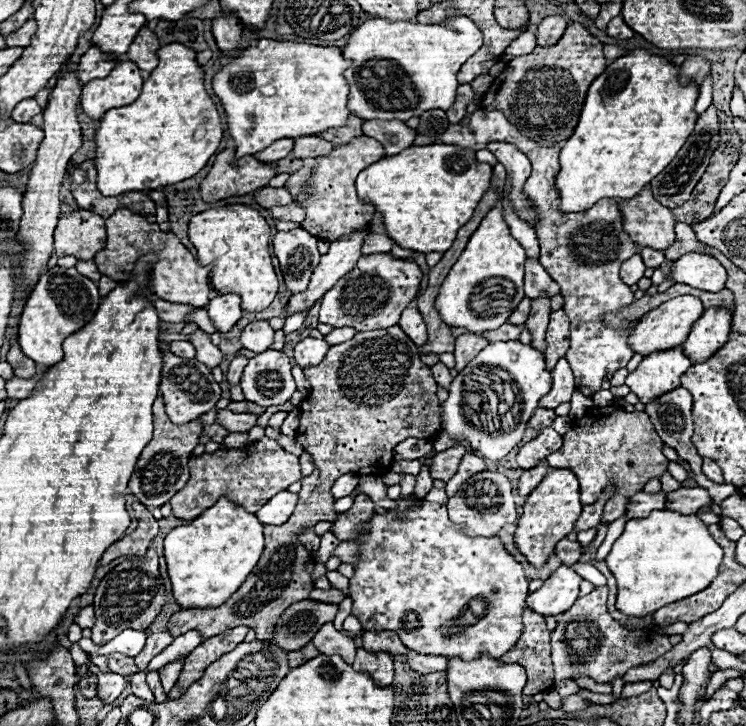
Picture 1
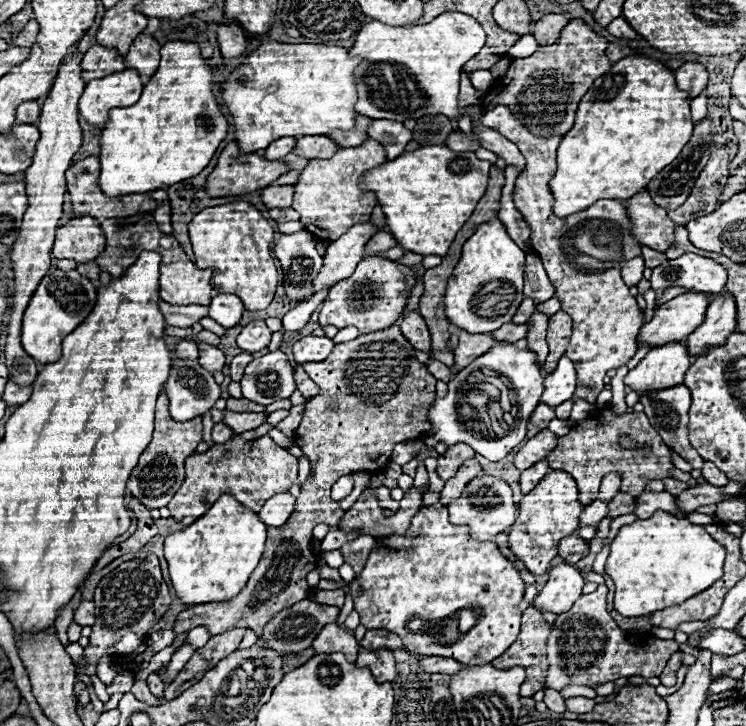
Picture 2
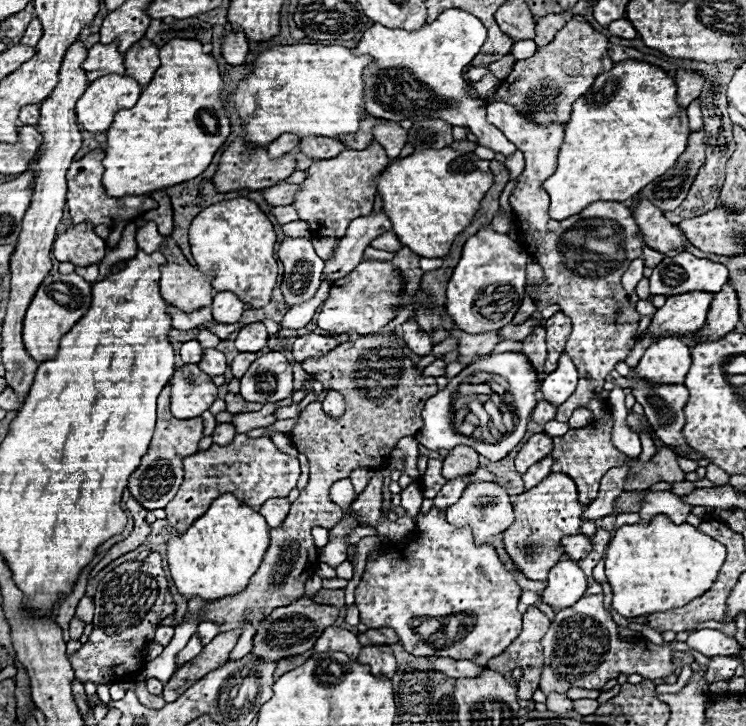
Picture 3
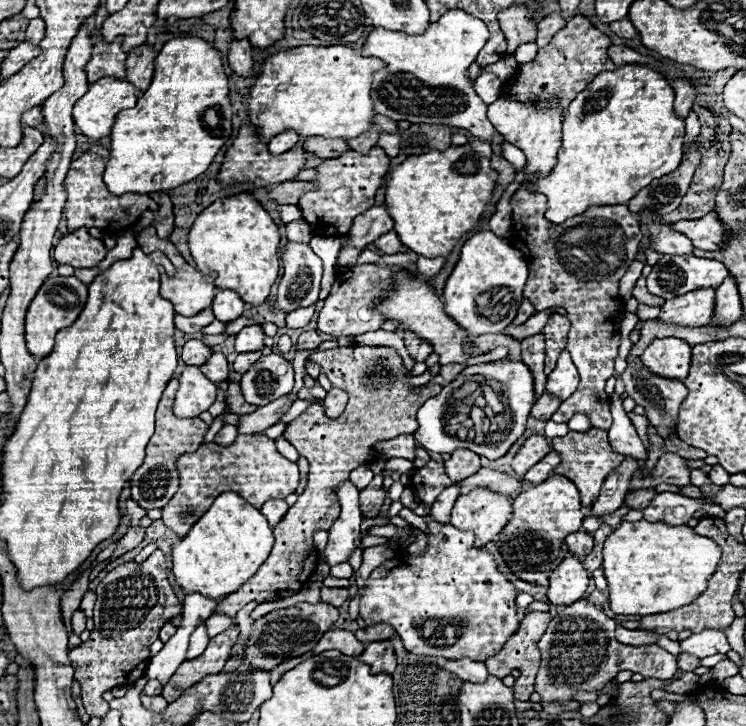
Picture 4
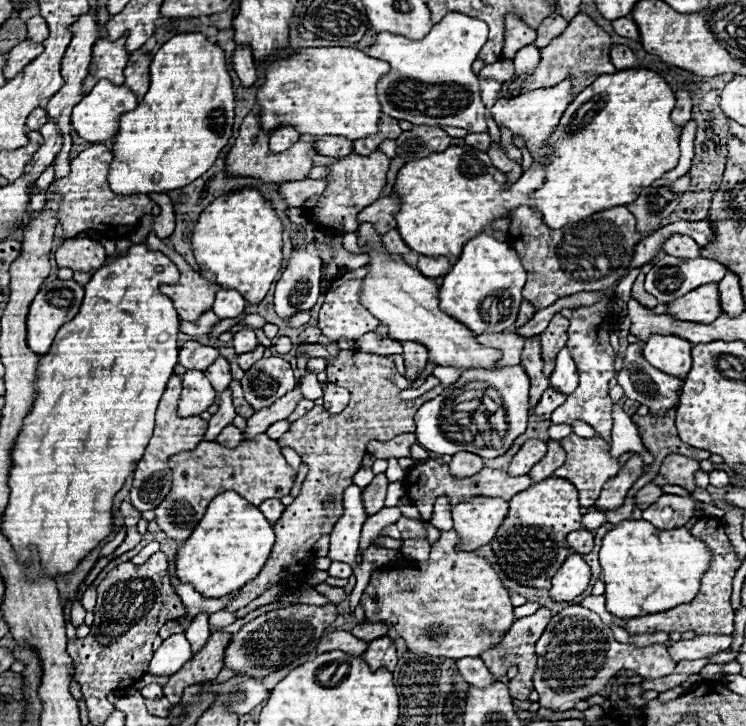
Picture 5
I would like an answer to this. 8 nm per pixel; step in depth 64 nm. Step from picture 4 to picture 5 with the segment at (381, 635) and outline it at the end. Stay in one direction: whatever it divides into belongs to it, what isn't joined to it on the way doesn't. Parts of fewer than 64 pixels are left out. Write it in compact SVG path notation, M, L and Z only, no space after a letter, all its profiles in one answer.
M362 622L362 624L358 624L358 626L352 630L352 634L354 634L356 638L366 640L366 642L372 642L372 640L376 640L376 638L382 638L382 636L386 636L386 632L388 632L388 624L384 624L384 622L376 622L376 624Z

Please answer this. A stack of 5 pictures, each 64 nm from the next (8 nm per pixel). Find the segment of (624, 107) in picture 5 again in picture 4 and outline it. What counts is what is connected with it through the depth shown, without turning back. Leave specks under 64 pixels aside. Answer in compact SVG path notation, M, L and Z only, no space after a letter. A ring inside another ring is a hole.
M626 64L626 66L620 66L616 68L614 72L602 72L598 74L590 86L586 86L586 90L582 90L574 100L572 104L568 106L568 112L564 114L562 118L562 144L560 144L560 150L558 150L558 162L556 166L552 168L552 172L544 178L536 178L536 180L524 180L520 184L520 188L524 186L528 192L538 192L538 194L544 194L548 198L548 210L546 210L546 220L550 220L552 224L562 224L566 222L568 218L574 218L574 216L580 216L584 214L590 206L612 206L612 204L626 204L628 200L632 200L636 196L638 190L642 190L644 186L648 186L652 180L656 178L662 178L670 172L674 172L678 166L680 166L680 160L682 160L682 142L684 142L684 120L676 118L674 116L674 90L670 88L668 80L646 68L646 66L638 66L638 64ZM450 146L442 152L406 158L386 180L386 206L402 244L426 258L448 256L460 238L482 220L496 180L498 172L490 168L490 158L476 154L470 146Z

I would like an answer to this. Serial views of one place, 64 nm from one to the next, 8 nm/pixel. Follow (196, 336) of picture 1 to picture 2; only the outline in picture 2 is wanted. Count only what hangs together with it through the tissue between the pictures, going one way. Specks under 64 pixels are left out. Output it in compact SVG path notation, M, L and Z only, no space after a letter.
M198 344L198 348L200 348L200 358L198 358L198 362L200 362L202 368L206 368L206 370L212 372L212 374L224 368L226 356L224 356L218 348L208 346L208 344Z

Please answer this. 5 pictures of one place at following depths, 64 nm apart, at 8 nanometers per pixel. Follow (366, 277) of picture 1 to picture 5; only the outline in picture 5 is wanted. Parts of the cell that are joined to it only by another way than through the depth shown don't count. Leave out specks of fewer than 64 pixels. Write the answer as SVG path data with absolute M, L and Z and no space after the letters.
M358 268L352 270L350 274L344 274L342 278L336 278L328 292L326 292L326 300L322 304L320 310L320 318L318 318L318 326L322 328L322 334L328 336L332 342L338 342L340 338L348 338L348 340L358 340L360 336L372 332L380 322L366 310L362 308L360 300L360 288L362 288L362 280L366 276L366 268Z

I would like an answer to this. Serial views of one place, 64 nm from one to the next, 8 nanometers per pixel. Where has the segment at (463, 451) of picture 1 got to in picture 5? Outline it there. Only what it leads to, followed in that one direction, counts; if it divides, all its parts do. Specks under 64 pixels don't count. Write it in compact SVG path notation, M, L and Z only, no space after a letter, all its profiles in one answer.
M458 452L458 454L454 454L452 462L448 466L450 466L450 474L456 476L456 478L474 476L474 474L478 474L484 468L482 458L472 454L472 452Z

